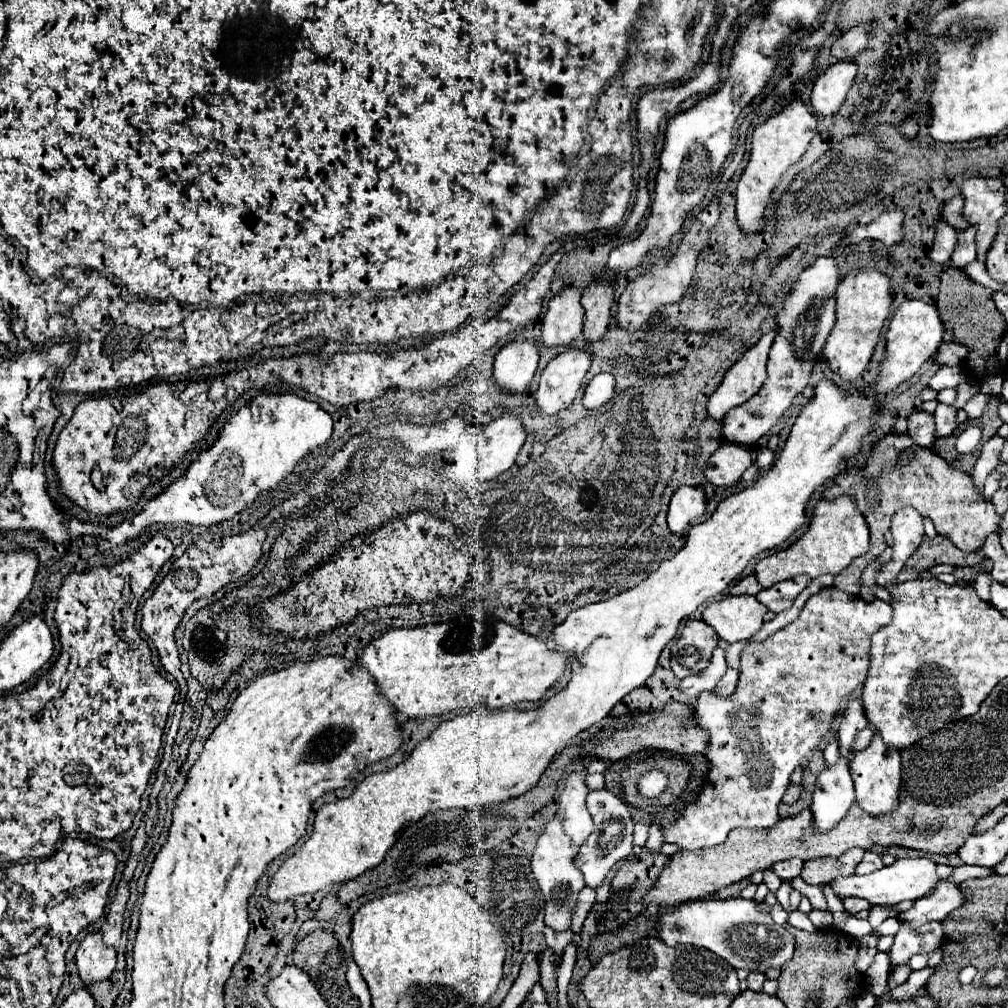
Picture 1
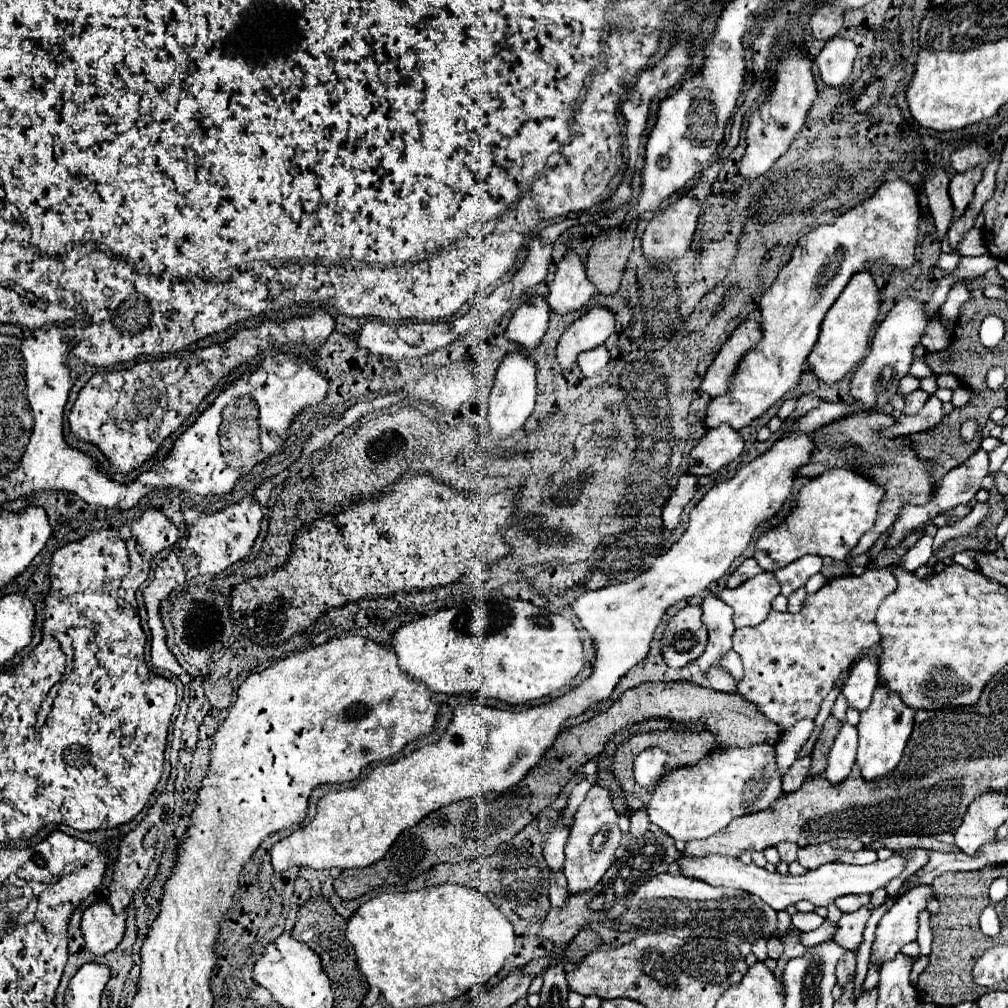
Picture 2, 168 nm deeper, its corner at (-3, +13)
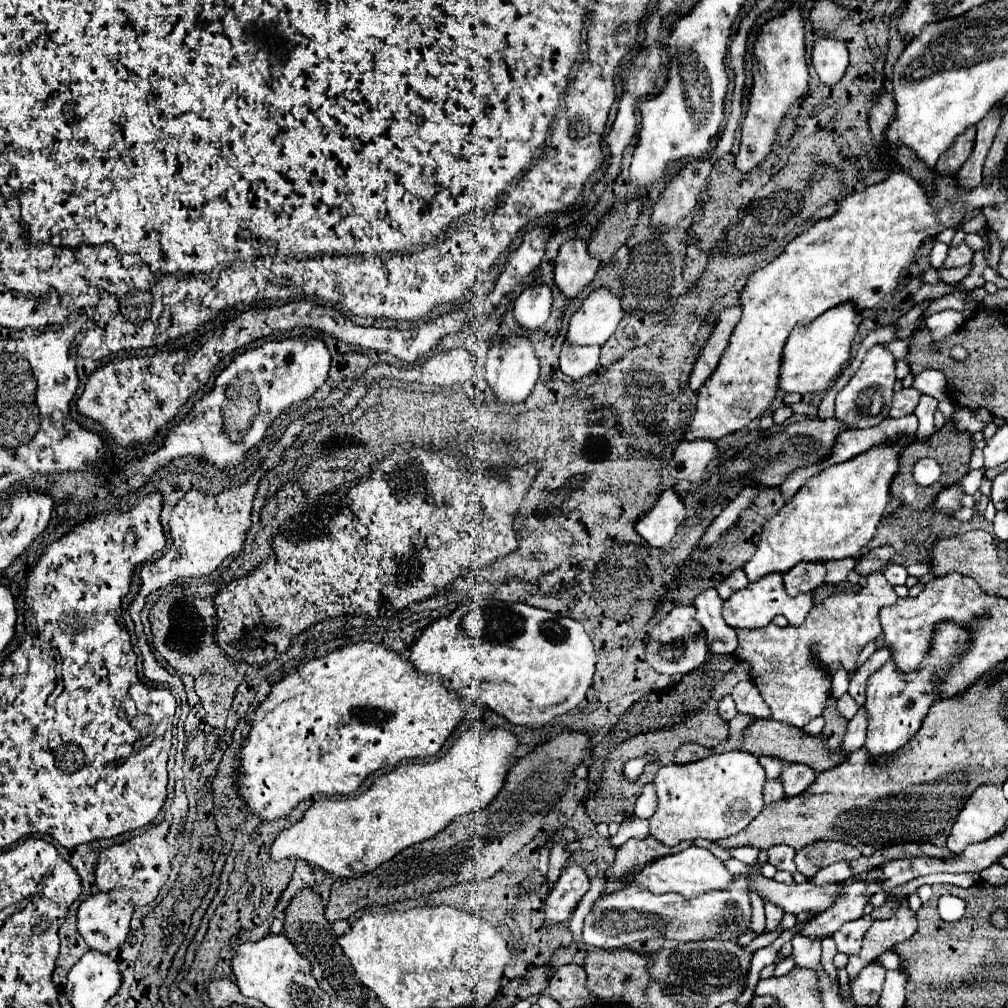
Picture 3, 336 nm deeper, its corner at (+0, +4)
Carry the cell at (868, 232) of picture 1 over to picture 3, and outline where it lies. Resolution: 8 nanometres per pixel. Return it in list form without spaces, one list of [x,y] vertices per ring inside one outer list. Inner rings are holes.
[[[893,171],[885,181],[871,185],[861,193],[849,195],[833,217],[825,221],[817,221],[809,231],[795,237],[775,261],[771,261],[769,265],[765,265],[763,269],[759,269],[749,277],[741,293],[743,317],[737,323],[713,377],[697,393],[699,395],[697,411],[685,433],[685,439],[717,441],[733,431],[747,427],[753,419],[761,417],[779,391],[783,347],[795,325],[799,323],[809,325],[821,313],[843,301],[853,301],[859,309],[875,307],[879,301],[883,301],[887,293],[893,293],[897,289],[899,281],[905,275],[901,271],[905,271],[913,263],[913,257],[925,237],[935,237],[949,227],[957,227],[963,215],[977,207],[1005,201],[999,175],[993,179],[991,187],[977,187],[969,193],[957,193],[955,177],[937,177],[935,185],[937,185],[937,197],[929,199],[913,177],[909,177],[903,171]]]

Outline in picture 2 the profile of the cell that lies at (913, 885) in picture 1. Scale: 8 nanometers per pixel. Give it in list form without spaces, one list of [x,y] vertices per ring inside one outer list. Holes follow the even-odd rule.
[[[708,854],[708,856],[678,856],[678,868],[682,876],[704,880],[712,886],[728,886],[738,888],[748,894],[760,896],[768,906],[772,906],[776,912],[784,910],[800,900],[810,900],[814,906],[828,906],[838,896],[846,894],[872,894],[876,888],[884,888],[892,878],[896,878],[904,870],[904,858],[890,856],[888,860],[878,860],[868,866],[850,866],[842,862],[822,864],[820,868],[808,870],[802,876],[792,874],[780,874],[780,872],[768,872],[766,868],[760,868],[756,864],[742,864],[738,858],[724,856],[724,854]]]

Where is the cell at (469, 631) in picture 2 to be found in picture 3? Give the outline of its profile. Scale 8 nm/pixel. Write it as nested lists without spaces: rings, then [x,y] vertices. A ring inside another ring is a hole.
[[[485,599],[463,603],[449,617],[437,619],[425,627],[419,639],[409,647],[409,661],[421,675],[437,677],[445,689],[455,691],[459,697],[479,701],[515,725],[539,727],[547,725],[553,717],[571,711],[585,697],[595,673],[597,657],[589,635],[575,619],[559,617],[525,603]]]

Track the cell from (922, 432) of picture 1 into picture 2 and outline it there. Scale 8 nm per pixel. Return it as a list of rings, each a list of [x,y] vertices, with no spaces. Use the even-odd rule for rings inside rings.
[[[914,390],[912,394],[908,394],[906,398],[904,398],[904,402],[906,402],[906,406],[904,406],[904,412],[906,414],[916,414],[922,406],[924,406],[924,402],[928,400],[928,394],[924,392],[924,390]]]

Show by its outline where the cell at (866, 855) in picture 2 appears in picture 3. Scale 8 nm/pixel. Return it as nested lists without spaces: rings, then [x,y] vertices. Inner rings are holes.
[[[847,861],[843,863],[833,863],[825,869],[821,869],[811,881],[817,885],[825,885],[825,883],[833,883],[833,881],[847,881],[853,877],[853,869]]]

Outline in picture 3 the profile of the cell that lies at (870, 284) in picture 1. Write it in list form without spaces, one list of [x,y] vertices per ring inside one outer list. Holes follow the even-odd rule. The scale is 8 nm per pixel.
[[[845,301],[829,309],[829,313],[821,315],[817,321],[813,321],[813,325],[807,325],[805,329],[797,329],[797,333],[791,333],[781,363],[781,391],[805,395],[823,393],[825,389],[829,389],[851,361],[851,345],[859,335],[859,325],[859,309],[855,307],[855,303]]]

